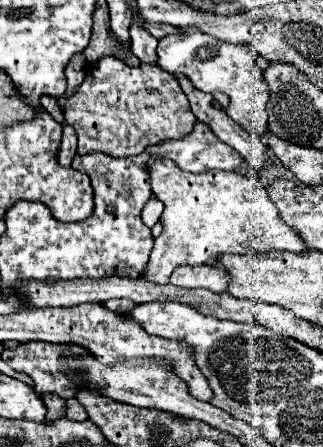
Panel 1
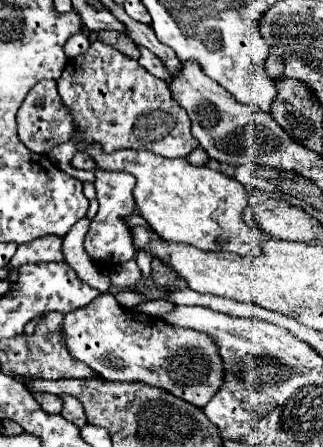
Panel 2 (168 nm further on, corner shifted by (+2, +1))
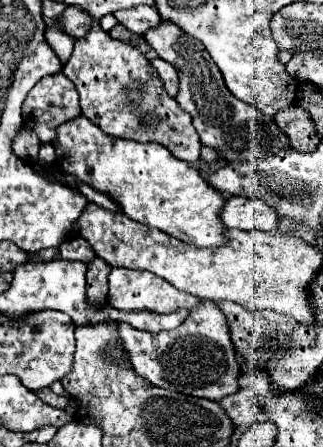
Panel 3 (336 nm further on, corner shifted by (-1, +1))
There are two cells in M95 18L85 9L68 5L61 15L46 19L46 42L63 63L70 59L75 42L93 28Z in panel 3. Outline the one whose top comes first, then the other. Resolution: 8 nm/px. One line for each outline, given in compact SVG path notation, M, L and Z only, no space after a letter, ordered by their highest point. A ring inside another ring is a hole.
M68 5L61 14L63 29L70 32L76 38L82 38L90 33L95 22L95 18L85 9L76 5Z
M61 15L46 19L45 36L47 44L50 44L55 54L59 56L60 61L67 63L78 38L71 35L70 32L64 31Z

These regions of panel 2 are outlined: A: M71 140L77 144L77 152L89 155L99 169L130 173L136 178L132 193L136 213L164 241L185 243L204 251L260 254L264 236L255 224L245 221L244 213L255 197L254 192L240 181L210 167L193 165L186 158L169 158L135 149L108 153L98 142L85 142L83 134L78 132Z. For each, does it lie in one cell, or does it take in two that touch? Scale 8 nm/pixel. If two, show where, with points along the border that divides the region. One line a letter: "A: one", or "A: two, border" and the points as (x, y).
A: one

